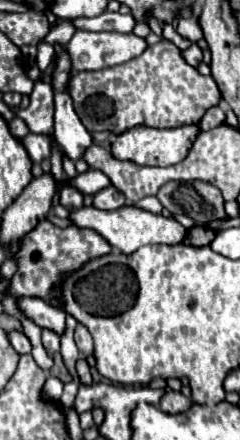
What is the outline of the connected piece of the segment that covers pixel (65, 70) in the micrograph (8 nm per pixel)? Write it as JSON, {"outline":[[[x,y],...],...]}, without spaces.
{"outline":[[[55,46],[57,70],[53,72],[53,92],[55,92],[55,140],[63,148],[65,156],[79,160],[85,148],[93,144],[91,134],[81,124],[77,112],[73,110],[71,96],[67,92],[67,80],[71,78],[71,60],[61,46]]]}

